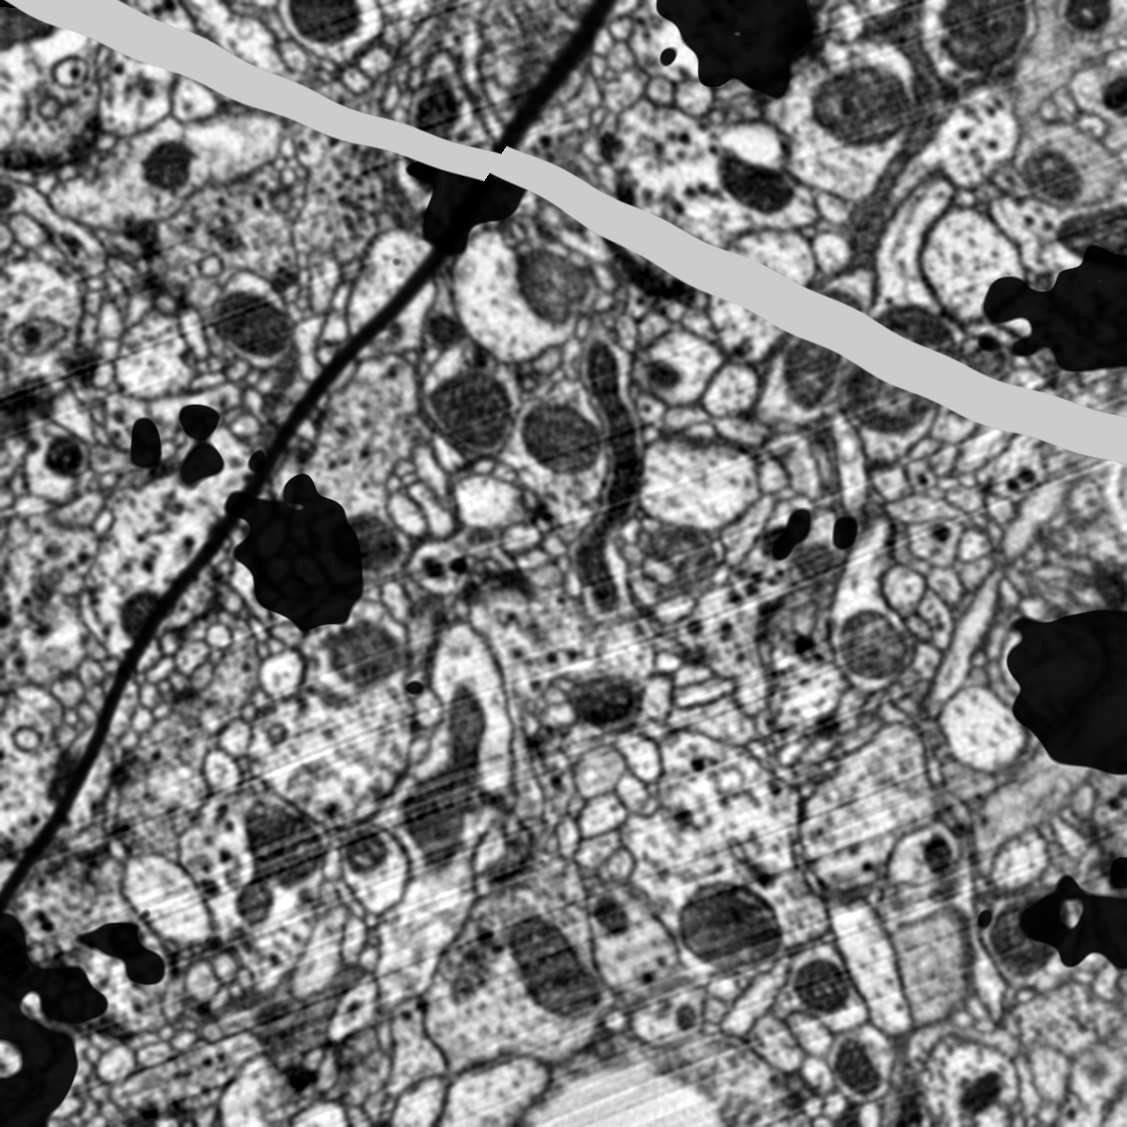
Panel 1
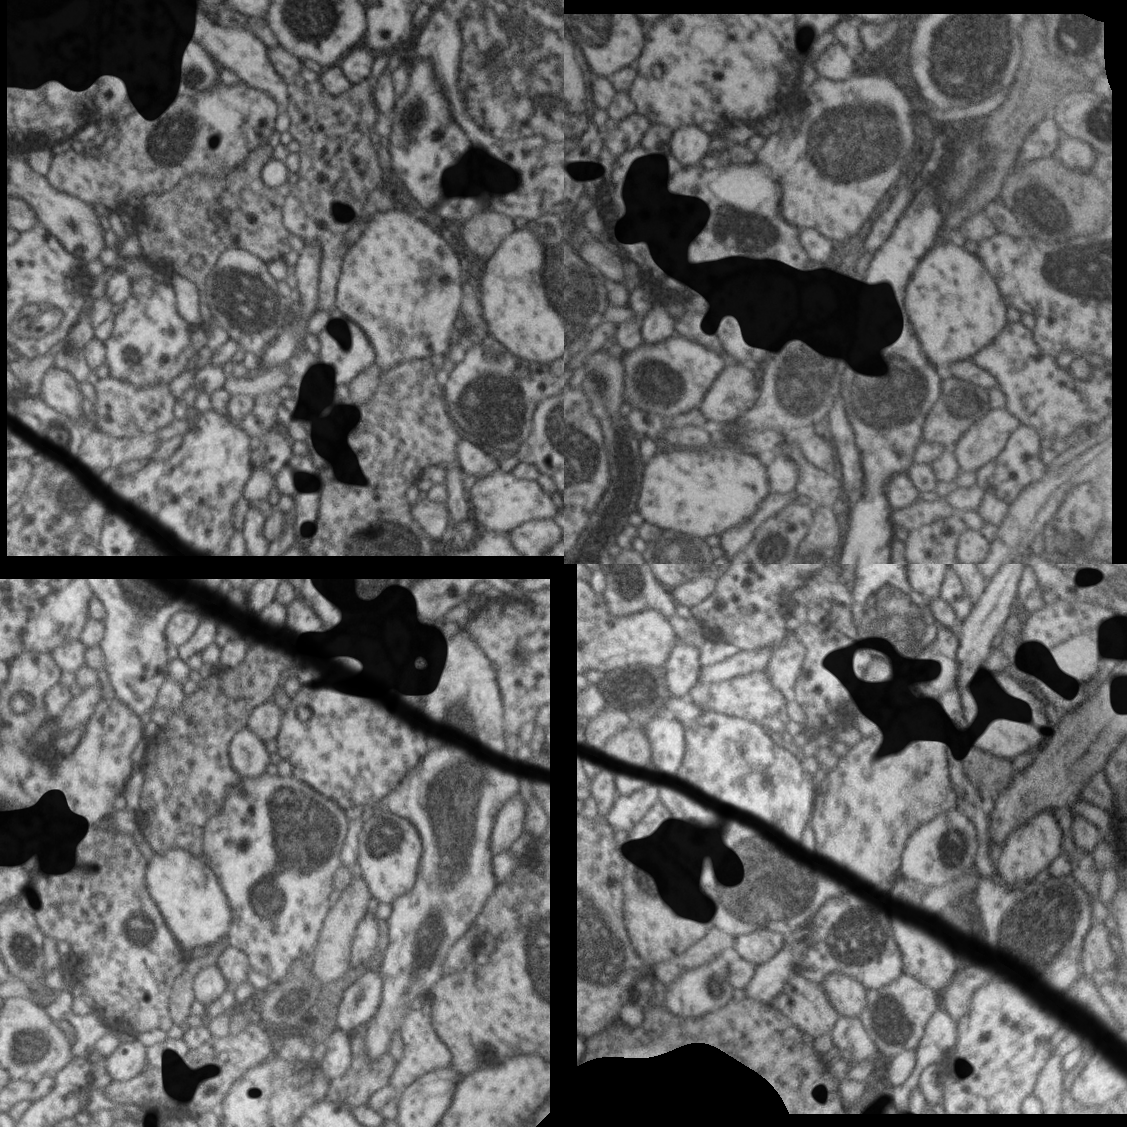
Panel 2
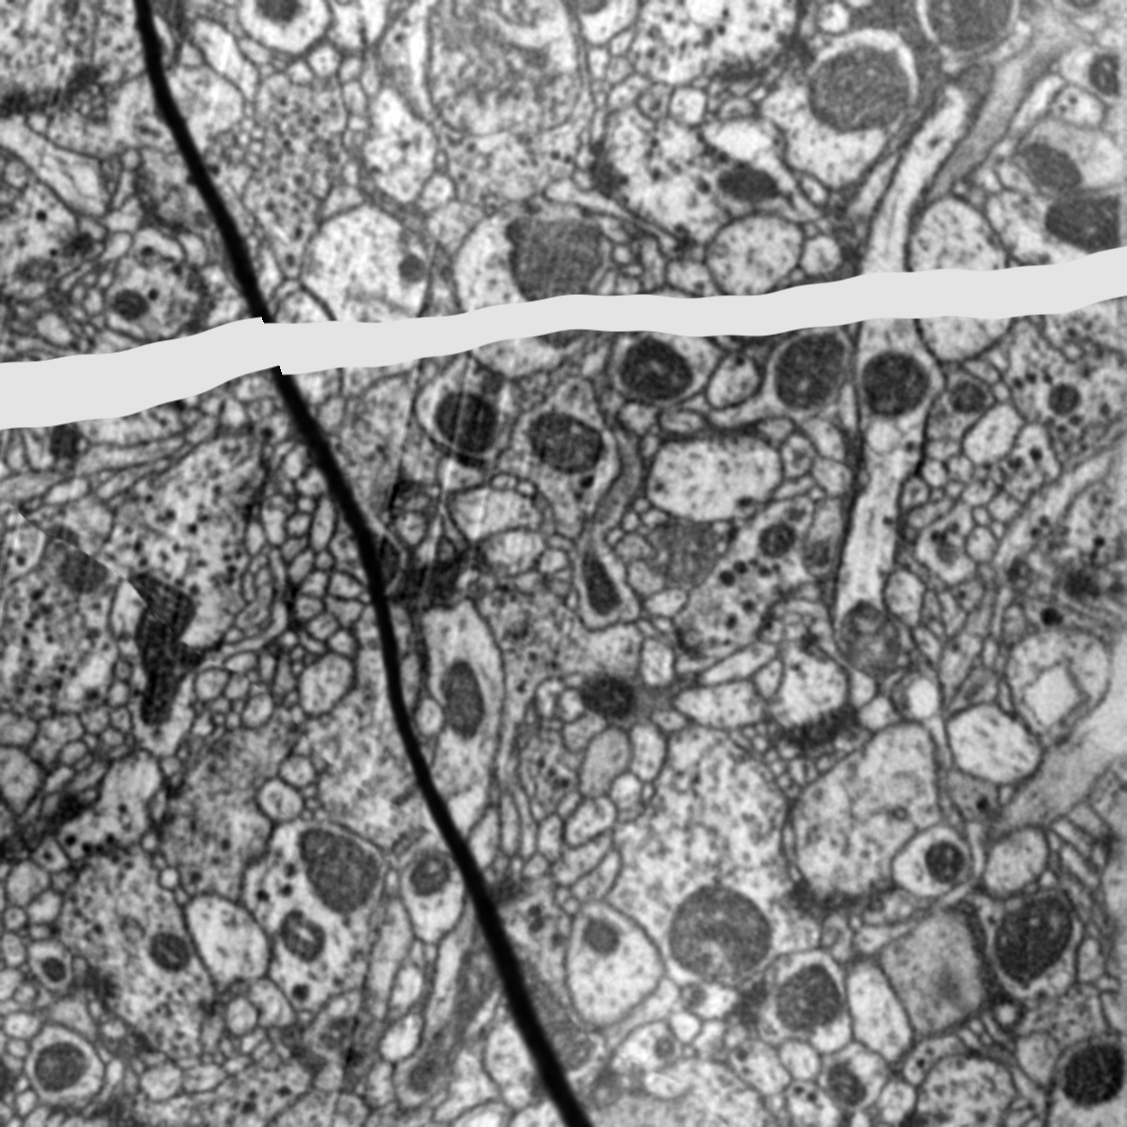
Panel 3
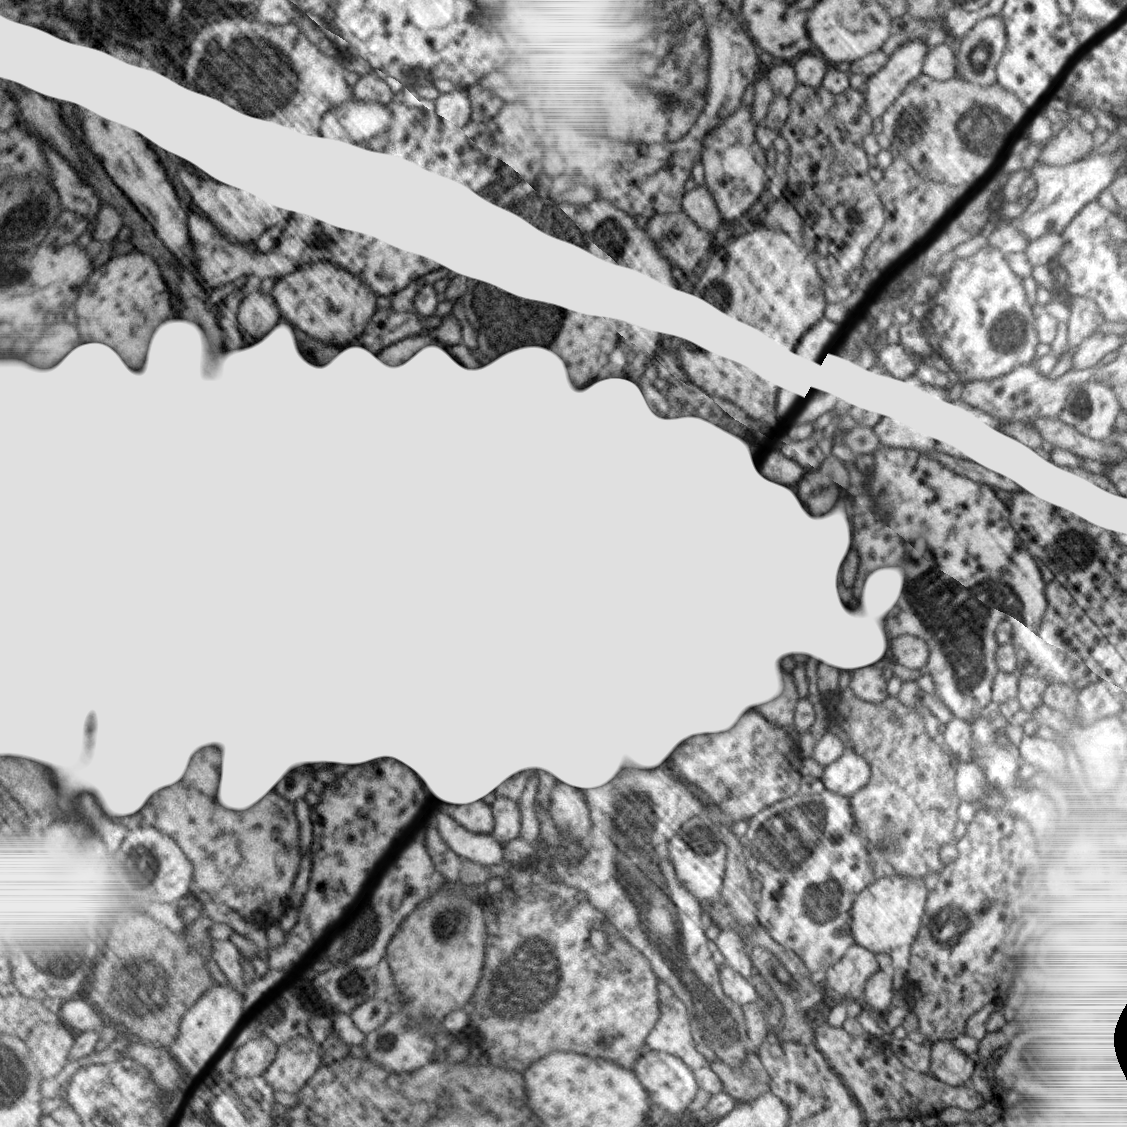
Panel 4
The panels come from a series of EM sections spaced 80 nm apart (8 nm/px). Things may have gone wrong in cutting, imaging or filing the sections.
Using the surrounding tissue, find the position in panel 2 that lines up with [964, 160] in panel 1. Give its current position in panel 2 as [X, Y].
[947, 192]

